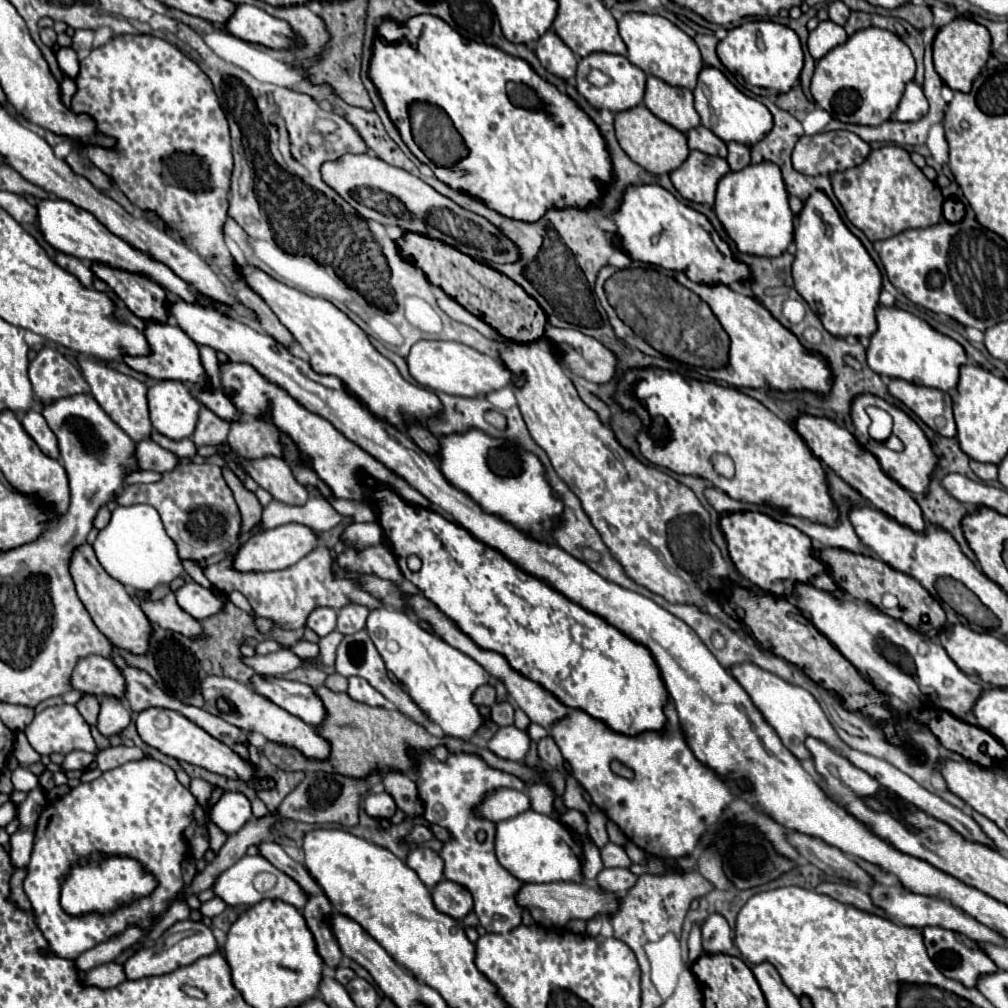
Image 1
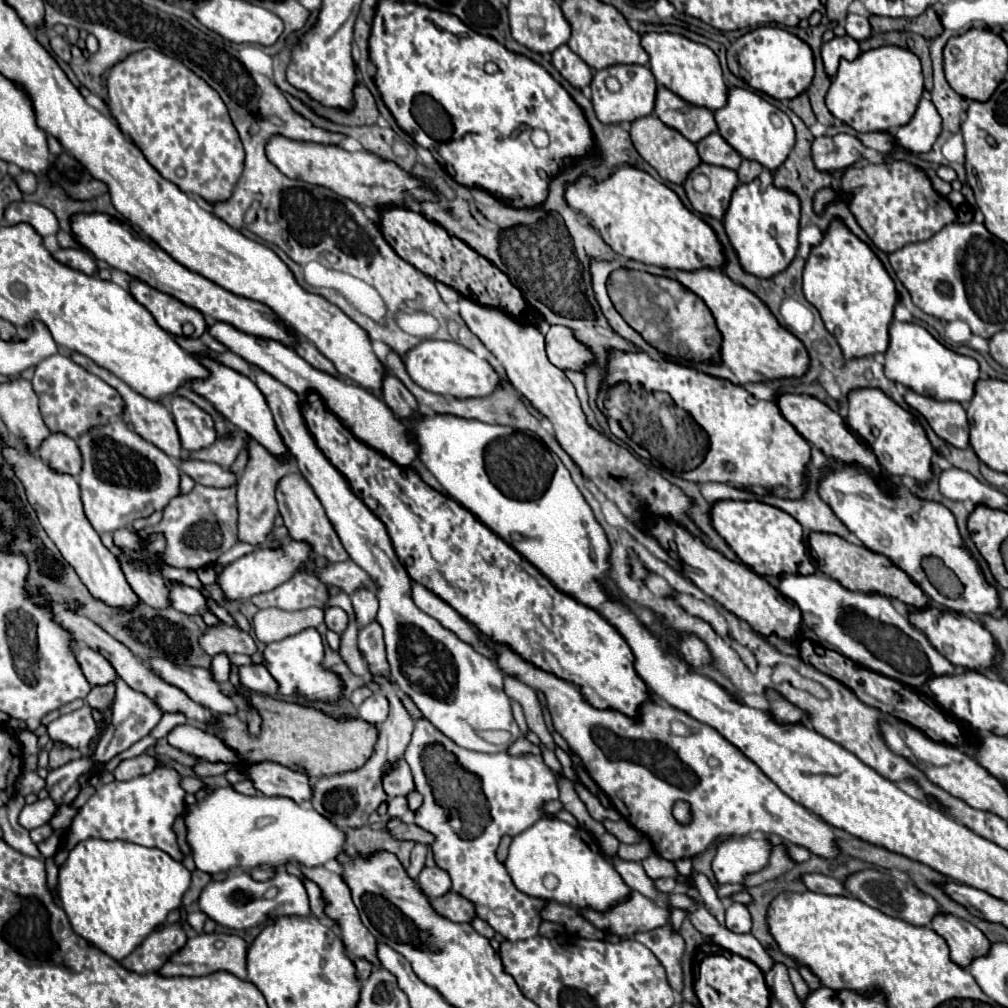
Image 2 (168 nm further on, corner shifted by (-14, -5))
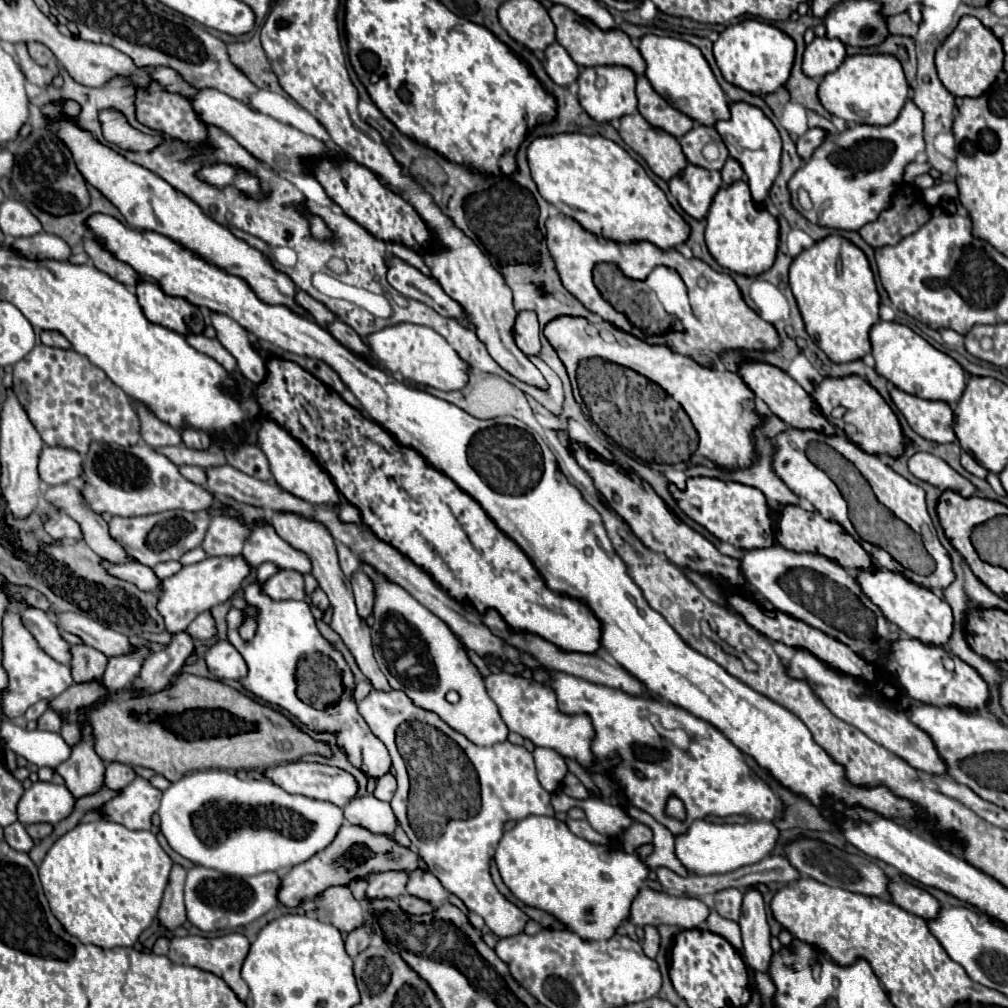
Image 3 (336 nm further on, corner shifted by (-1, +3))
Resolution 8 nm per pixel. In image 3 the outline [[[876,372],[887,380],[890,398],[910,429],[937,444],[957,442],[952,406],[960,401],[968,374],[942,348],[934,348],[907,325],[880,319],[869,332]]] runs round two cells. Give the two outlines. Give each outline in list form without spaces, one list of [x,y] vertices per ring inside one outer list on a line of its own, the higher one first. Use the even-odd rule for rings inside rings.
[[[882,319],[870,329],[869,340],[876,372],[887,380],[888,385],[918,398],[942,401],[951,406],[960,401],[968,374],[944,349],[934,348],[907,325]]]
[[[888,386],[890,398],[906,418],[910,429],[925,440],[937,444],[957,442],[953,430],[954,414],[951,405],[942,401],[926,400]]]

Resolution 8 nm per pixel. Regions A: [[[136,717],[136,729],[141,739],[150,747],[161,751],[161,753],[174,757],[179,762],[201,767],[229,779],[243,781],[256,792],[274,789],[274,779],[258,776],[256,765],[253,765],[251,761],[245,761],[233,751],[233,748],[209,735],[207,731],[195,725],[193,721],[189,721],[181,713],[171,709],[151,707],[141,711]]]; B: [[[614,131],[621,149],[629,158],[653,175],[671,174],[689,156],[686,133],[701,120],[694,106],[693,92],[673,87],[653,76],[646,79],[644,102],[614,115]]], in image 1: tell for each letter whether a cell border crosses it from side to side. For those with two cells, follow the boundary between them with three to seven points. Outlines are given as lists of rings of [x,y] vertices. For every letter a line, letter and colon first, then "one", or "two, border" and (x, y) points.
A: one
B: two, border (643, 102), (658, 118), (685, 134)

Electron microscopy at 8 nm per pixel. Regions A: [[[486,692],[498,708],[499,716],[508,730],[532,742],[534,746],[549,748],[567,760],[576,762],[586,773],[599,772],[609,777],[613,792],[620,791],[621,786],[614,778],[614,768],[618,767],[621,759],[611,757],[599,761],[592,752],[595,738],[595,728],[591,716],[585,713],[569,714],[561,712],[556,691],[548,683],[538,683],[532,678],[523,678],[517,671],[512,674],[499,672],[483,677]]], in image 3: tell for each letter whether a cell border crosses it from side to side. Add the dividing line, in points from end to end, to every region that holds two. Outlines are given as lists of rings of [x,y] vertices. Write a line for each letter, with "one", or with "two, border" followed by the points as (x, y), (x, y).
A: one

